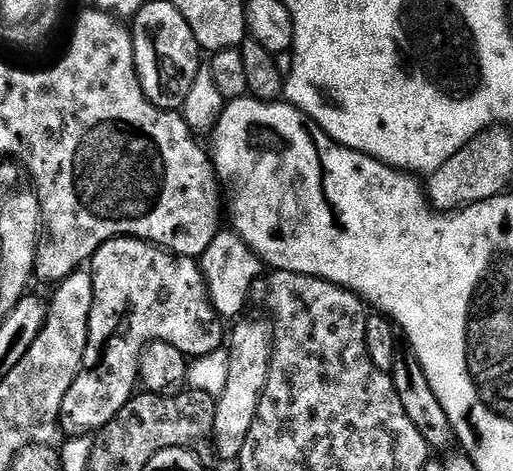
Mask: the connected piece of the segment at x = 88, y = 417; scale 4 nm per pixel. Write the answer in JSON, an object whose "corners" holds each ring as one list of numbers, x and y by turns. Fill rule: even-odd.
{"corners":[[122,235,119,239,106,241,92,254,90,270,94,305,90,309,84,365,74,385,70,385,60,410,61,428,68,433,99,432,132,400,140,377,140,358,148,343,164,340,192,357,210,355,221,350,226,343,226,331,220,328,222,319,212,307,199,262,190,262,184,255,173,255,144,239]]}

